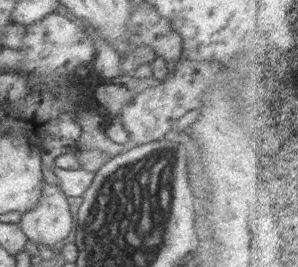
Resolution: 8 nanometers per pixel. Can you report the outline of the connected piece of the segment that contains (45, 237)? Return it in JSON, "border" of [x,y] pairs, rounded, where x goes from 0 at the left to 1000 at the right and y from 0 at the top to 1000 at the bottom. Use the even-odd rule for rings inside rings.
{"border":[[[148,678],[128,760],[84,790],[60,835],[91,895],[171,925],[228,888],[248,843],[228,745],[201,685]]]}

